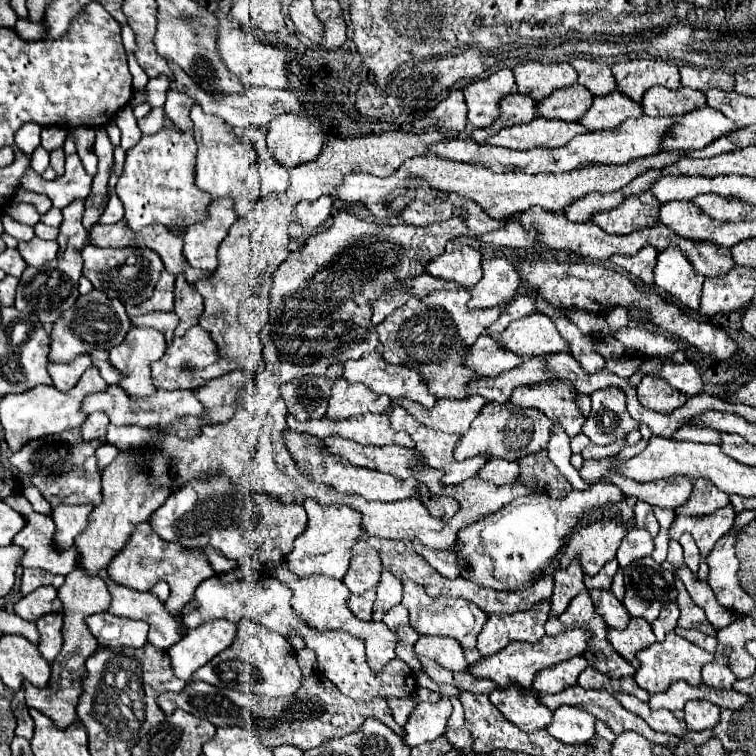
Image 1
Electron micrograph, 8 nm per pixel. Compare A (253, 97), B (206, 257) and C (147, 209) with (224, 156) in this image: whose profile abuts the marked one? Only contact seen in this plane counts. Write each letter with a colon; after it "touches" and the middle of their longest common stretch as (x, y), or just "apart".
A: touches (217, 116)
B: touches (231, 200)
C: touches (195, 156)

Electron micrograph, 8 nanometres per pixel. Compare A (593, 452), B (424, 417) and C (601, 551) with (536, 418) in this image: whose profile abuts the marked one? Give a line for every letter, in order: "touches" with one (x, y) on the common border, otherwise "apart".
A: apart
B: touches (474, 418)
C: apart

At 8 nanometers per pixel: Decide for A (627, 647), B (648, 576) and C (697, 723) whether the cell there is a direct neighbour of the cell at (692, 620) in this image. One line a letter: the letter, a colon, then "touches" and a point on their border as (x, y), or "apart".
A: apart
B: touches (677, 591)
C: apart

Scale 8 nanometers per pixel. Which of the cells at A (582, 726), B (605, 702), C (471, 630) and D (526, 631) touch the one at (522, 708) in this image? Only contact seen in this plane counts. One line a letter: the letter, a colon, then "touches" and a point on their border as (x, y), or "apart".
A: touches (551, 721)
B: touches (541, 702)
C: apart
D: apart

